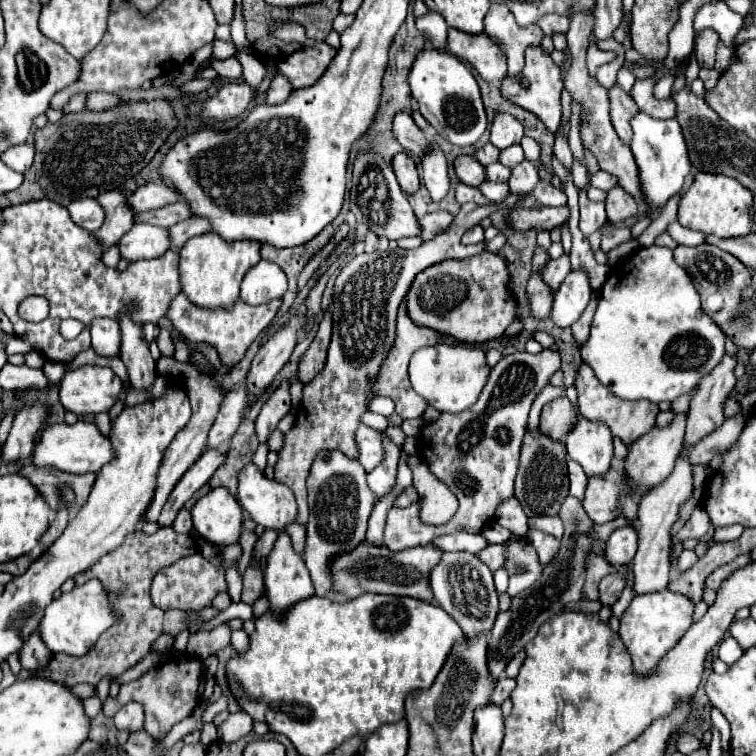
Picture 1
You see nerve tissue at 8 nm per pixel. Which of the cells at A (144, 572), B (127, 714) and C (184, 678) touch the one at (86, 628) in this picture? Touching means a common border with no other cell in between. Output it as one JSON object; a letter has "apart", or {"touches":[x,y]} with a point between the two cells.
{"A":{"touches":[114,607]},"B":"apart","C":"apart"}

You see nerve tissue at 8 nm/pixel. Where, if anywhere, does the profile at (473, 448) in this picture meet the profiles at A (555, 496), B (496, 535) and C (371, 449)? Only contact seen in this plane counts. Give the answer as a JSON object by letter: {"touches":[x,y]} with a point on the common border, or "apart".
{"A":{"touches":[518,463]},"B":{"touches":[486,524]},"C":"apart"}

